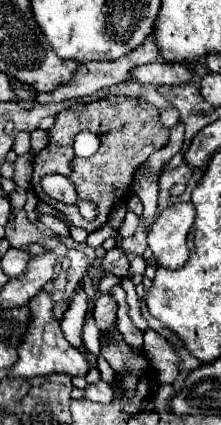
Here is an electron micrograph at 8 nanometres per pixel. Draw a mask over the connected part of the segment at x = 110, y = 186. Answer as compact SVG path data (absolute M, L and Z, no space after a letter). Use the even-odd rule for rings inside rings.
M110 96L110 98L96 100L92 104L78 104L78 106L72 106L68 110L62 110L56 116L54 126L48 130L48 138L50 138L48 146L34 156L32 188L36 190L40 200L54 206L56 212L68 216L74 226L84 228L88 234L92 234L108 222L110 210L116 204L128 200L134 170L138 170L140 164L152 152L160 150L168 144L170 130L162 126L158 108L154 108L152 104L146 104L146 102L140 102L136 98L128 98L128 96ZM82 130L88 130L94 134L104 134L104 144L90 158L76 158L76 154L72 150L74 136ZM52 172L66 176L76 186L80 200L96 202L98 216L94 222L86 222L80 216L80 212L76 210L76 204L62 204L58 200L52 200L48 194L44 194L44 190L40 186L40 178L46 174L52 174Z

